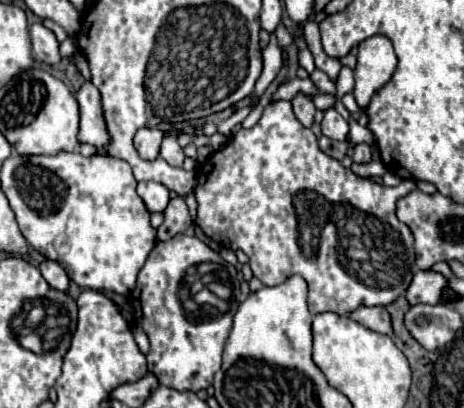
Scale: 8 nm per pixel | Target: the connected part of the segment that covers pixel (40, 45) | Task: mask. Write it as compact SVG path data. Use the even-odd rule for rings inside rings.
M41 22L31 26L31 42L33 42L33 54L37 60L55 66L61 62L61 54L59 54L59 42L55 38L55 34L45 28Z

